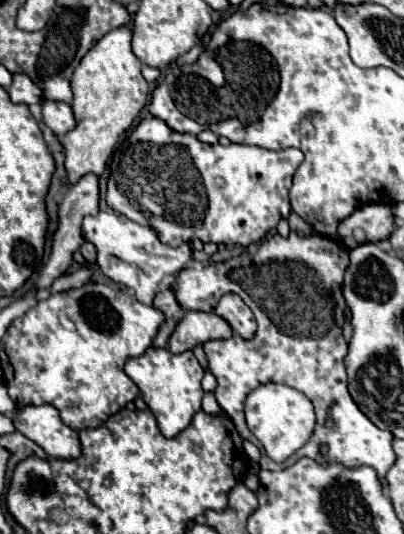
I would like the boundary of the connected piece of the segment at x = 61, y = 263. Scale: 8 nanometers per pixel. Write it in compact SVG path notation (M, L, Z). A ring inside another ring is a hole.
M83 175L63 197L63 201L59 203L57 209L57 217L59 217L59 225L57 231L53 235L53 247L51 247L51 255L47 265L41 269L33 289L49 289L53 285L53 281L63 275L67 271L67 267L73 261L73 251L77 251L83 243L83 233L81 233L81 221L85 215L97 215L99 213L99 185L97 185L97 175Z

